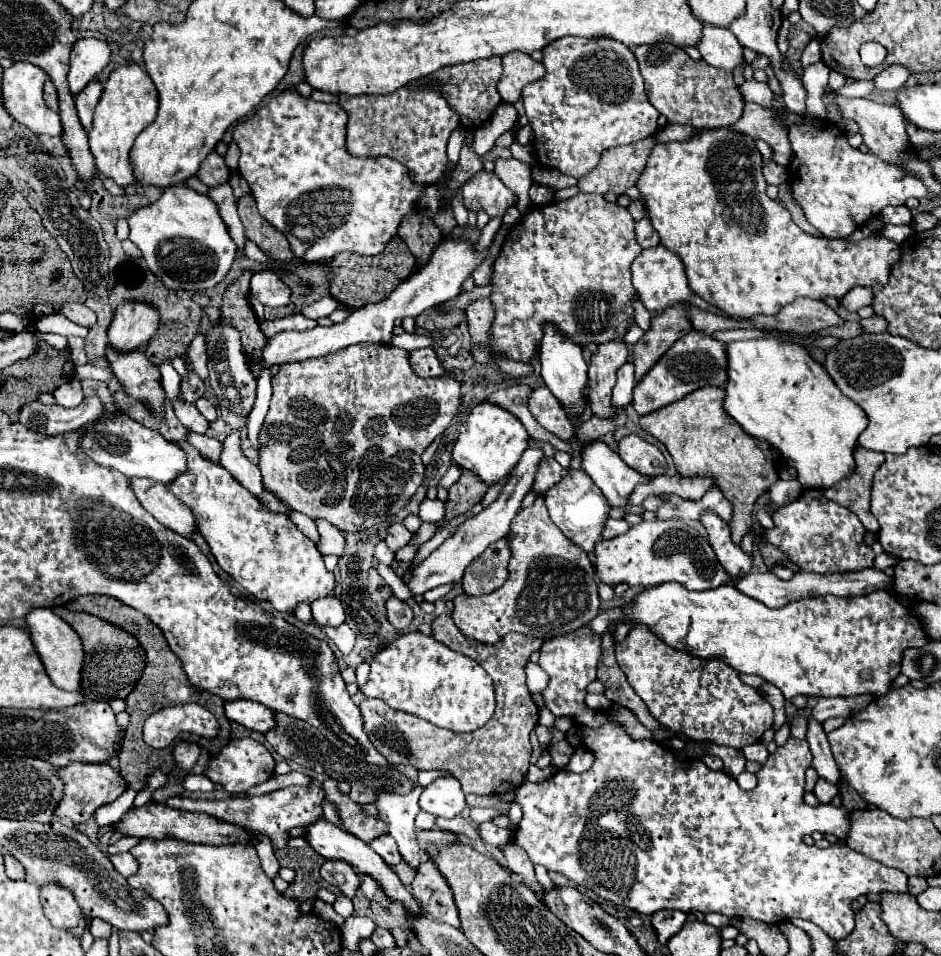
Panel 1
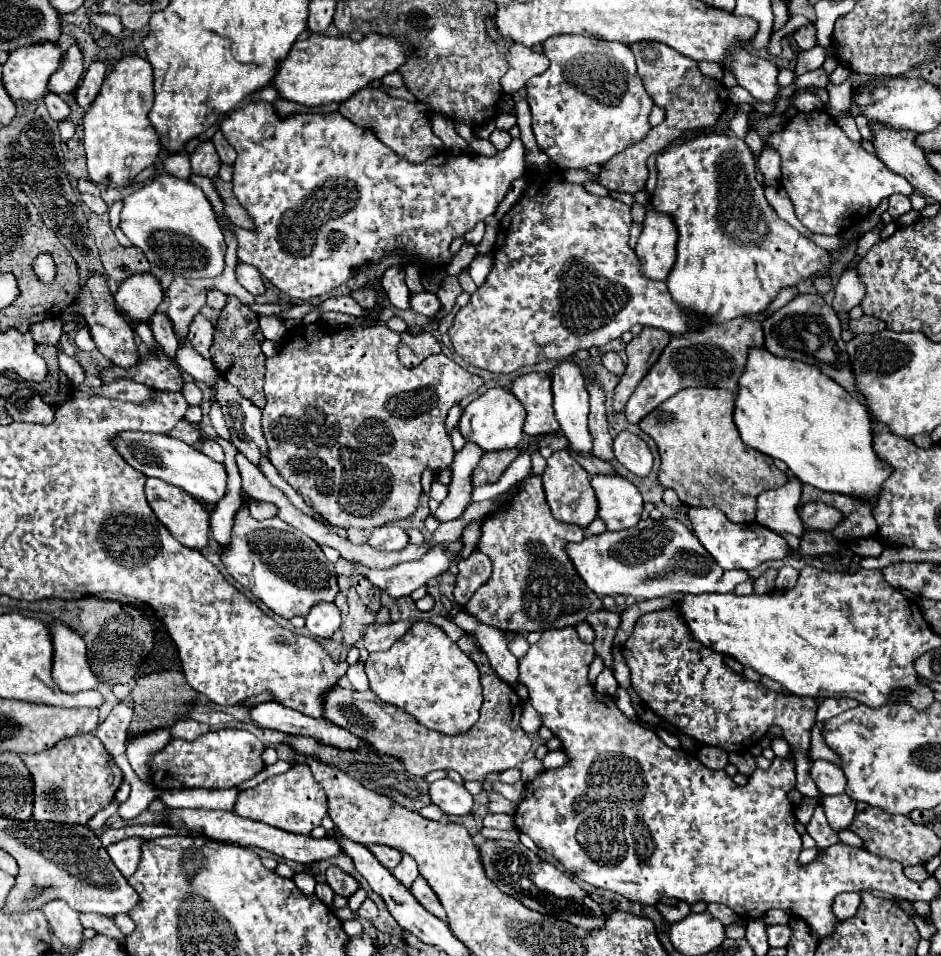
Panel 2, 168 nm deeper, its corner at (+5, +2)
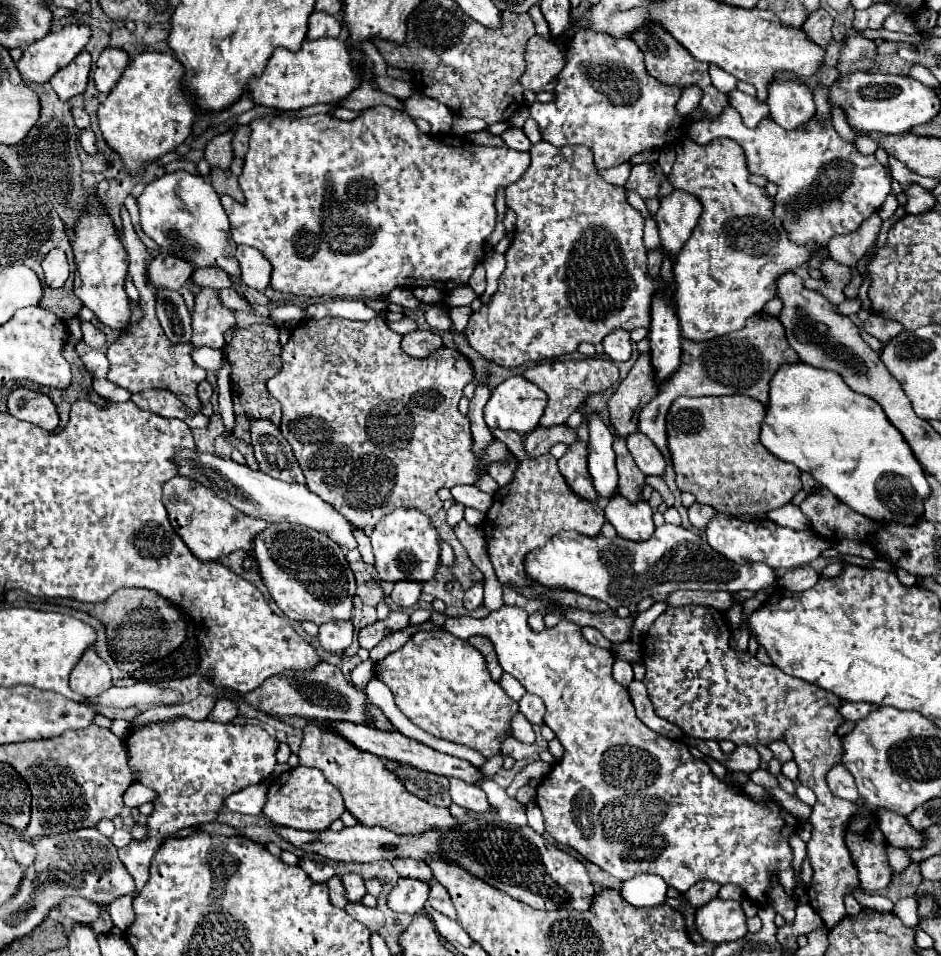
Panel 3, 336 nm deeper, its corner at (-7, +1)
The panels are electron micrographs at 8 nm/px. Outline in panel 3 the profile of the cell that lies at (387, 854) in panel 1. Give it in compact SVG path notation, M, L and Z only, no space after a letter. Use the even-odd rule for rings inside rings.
M398 857L398 859L392 861L392 865L394 865L394 869L398 871L400 877L414 877L414 879L422 879L422 881L430 883L432 871L424 861L416 861L416 859L410 859L410 857L406 857L406 859Z

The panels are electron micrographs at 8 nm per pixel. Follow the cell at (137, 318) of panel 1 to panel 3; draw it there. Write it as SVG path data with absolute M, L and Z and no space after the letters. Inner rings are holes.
M158 255L148 265L148 283L154 289L178 291L192 275L192 265L174 255Z

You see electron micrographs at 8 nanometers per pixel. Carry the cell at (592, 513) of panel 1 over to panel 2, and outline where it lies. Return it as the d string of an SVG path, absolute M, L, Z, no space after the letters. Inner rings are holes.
M568 448L558 450L558 452L554 452L548 458L548 466L546 466L544 474L542 474L542 482L544 482L546 500L550 504L552 516L556 516L556 520L572 522L572 524L580 524L580 526L588 526L596 518L596 496L594 496L594 490L590 486L590 476L570 456Z

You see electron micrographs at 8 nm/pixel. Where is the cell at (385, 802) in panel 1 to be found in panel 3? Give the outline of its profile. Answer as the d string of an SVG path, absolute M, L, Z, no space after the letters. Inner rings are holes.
M402 877L388 895L388 907L396 913L418 913L428 899L428 885L410 877Z

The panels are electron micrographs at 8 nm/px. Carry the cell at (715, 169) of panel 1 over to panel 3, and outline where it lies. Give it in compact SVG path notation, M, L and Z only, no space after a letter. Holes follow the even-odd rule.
M684 139L676 145L676 161L668 181L680 191L688 191L702 203L702 217L694 227L692 237L678 253L672 269L676 279L676 315L686 339L708 341L742 329L748 317L760 313L762 307L776 297L776 279L806 265L820 251L812 241L796 245L788 239L788 233L774 217L774 199L764 187L750 183L748 175L744 149L740 149L740 145L732 139L714 139L708 145L696 145L694 141Z

